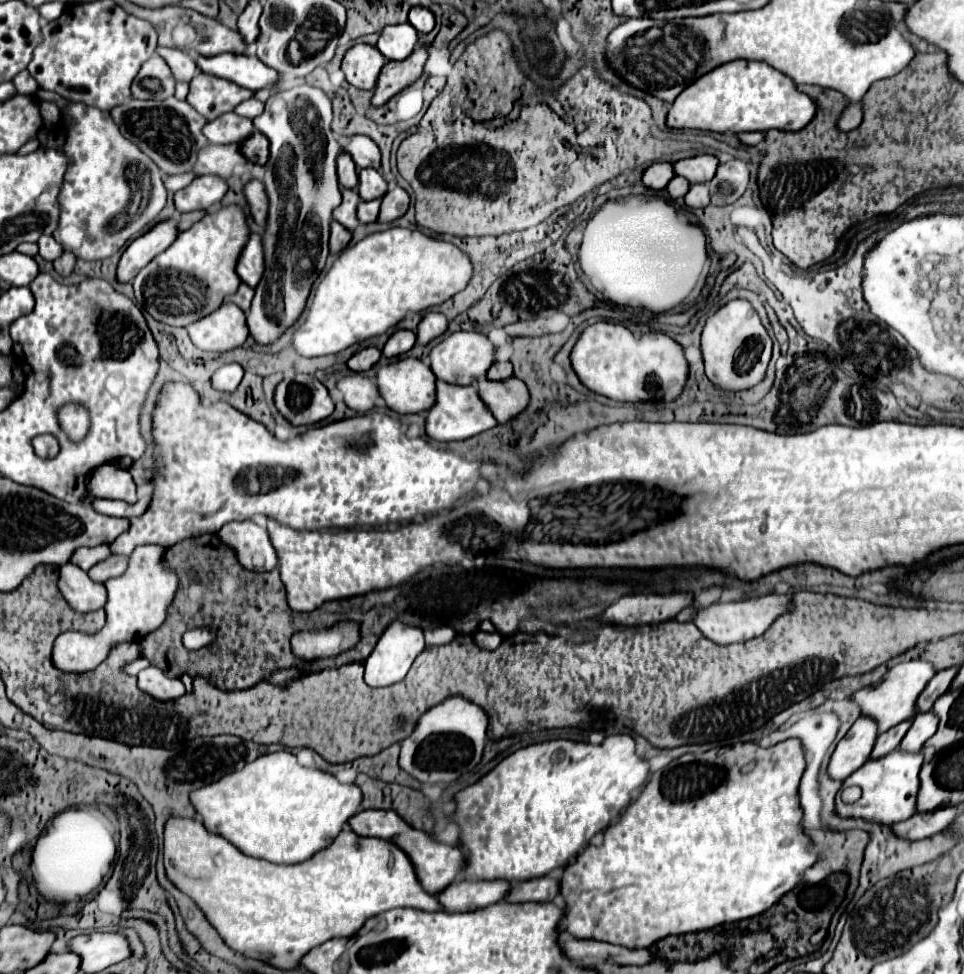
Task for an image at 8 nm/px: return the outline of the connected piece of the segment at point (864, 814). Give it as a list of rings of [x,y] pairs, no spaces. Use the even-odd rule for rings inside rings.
[[[895,748],[883,758],[877,760],[867,760],[859,770],[855,770],[843,786],[861,786],[863,796],[853,802],[853,804],[841,804],[837,800],[837,812],[841,816],[855,816],[855,818],[865,818],[871,822],[881,824],[897,824],[901,820],[907,820],[913,816],[917,810],[917,792],[919,792],[919,770],[923,764],[923,754],[917,752],[901,752],[901,748]]]

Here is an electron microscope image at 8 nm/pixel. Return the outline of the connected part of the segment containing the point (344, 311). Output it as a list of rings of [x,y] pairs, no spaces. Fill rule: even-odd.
[[[389,228],[369,234],[355,246],[349,246],[325,272],[321,286],[315,290],[309,314],[299,320],[293,334],[293,348],[297,354],[313,358],[337,354],[357,342],[371,336],[379,336],[405,318],[407,312],[421,312],[431,306],[439,306],[457,292],[461,292],[471,278],[471,260],[453,244],[425,236],[419,230]]]

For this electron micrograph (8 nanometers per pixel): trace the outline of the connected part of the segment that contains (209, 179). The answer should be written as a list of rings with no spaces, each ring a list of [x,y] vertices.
[[[217,174],[197,176],[187,188],[183,188],[175,194],[175,206],[179,212],[205,210],[205,208],[213,206],[215,202],[221,202],[227,188],[229,188],[227,182],[223,178],[219,178]]]

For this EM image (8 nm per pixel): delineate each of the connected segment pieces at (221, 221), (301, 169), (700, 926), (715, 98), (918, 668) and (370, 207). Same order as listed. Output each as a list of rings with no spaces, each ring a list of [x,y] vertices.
[[[239,206],[211,210],[203,220],[181,232],[177,240],[159,256],[155,256],[133,280],[135,298],[143,310],[155,320],[169,326],[187,326],[219,308],[227,294],[241,284],[235,272],[237,256],[249,238],[245,214]]]
[[[313,86],[275,92],[265,102],[265,112],[257,116],[253,124],[269,138],[271,156],[263,176],[269,198],[269,214],[263,232],[265,274],[255,288],[247,324],[259,344],[269,344],[299,318],[309,290],[325,266],[333,210],[341,204],[335,172],[341,146],[329,126],[331,102]]]
[[[789,738],[769,748],[761,748],[755,742],[739,742],[703,754],[685,754],[655,772],[621,820],[605,830],[603,844],[585,848],[577,862],[565,868],[561,878],[561,894],[565,898],[561,932],[641,948],[653,946],[669,934],[709,930],[769,910],[819,860],[801,822],[799,780],[805,764],[801,742]]]
[[[735,60],[727,62],[707,76],[701,76],[701,80],[693,82],[691,88],[685,88],[673,102],[669,114],[667,114],[667,124],[671,128],[699,128],[699,130],[711,130],[711,132],[767,132],[767,130],[801,130],[809,120],[813,120],[815,104],[813,98],[807,96],[805,92],[799,92],[795,82],[785,76],[783,72],[775,70],[773,66],[765,62],[755,62],[755,60]]]
[[[909,660],[909,662],[901,662],[897,666],[893,666],[879,684],[867,686],[859,692],[853,694],[853,700],[859,702],[861,706],[861,714],[871,716],[877,720],[879,730],[887,732],[889,728],[893,728],[895,724],[903,722],[903,720],[911,720],[913,716],[917,716],[917,696],[925,690],[925,686],[929,684],[929,680],[937,674],[937,668],[927,662],[927,660]]]
[[[371,200],[371,202],[361,202],[359,208],[357,208],[357,218],[363,222],[363,224],[369,224],[369,222],[375,222],[379,216],[379,200]]]

